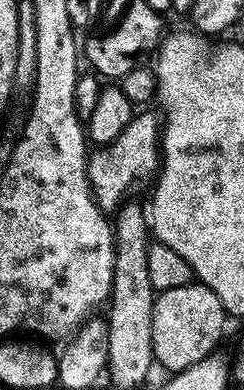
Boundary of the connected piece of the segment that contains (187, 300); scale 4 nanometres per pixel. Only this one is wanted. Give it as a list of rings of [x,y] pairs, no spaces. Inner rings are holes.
[[[204,284],[172,287],[172,291],[157,294],[152,307],[152,351],[155,362],[170,369],[171,374],[183,373],[217,350],[214,348],[222,341],[226,321],[228,314],[220,299],[216,299],[216,291]]]

